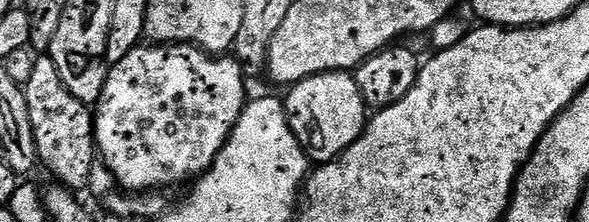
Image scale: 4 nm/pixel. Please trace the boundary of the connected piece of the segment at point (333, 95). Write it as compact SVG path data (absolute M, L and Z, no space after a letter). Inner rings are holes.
M331 70L304 78L295 83L287 94L288 123L305 154L316 164L333 162L342 157L360 139L370 121L370 107L355 77L343 70Z

